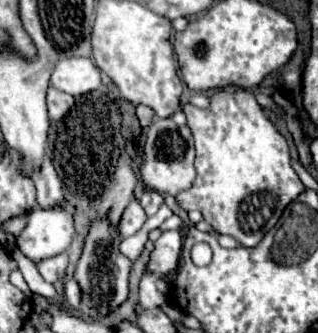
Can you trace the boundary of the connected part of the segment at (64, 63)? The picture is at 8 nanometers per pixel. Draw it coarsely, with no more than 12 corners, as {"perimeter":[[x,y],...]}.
{"perimeter":[[87,57],[57,61],[51,85],[73,97],[101,85]]}

